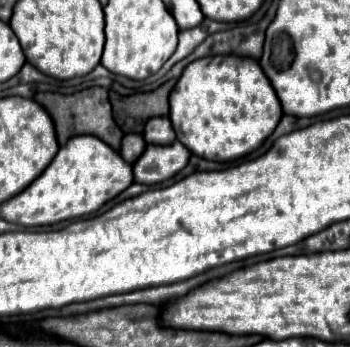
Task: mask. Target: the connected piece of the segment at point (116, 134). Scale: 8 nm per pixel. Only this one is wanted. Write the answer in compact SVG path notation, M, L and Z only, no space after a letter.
M94 86L94 88L82 90L82 92L76 92L76 94L70 94L70 96L50 94L50 92L38 92L34 96L34 100L38 104L42 104L48 110L48 114L52 116L60 146L64 146L68 142L68 138L72 138L72 136L94 134L94 136L106 140L106 144L110 144L114 150L120 150L120 142L122 142L124 132L118 128L118 124L112 118L112 106L110 106L108 90L106 88Z

